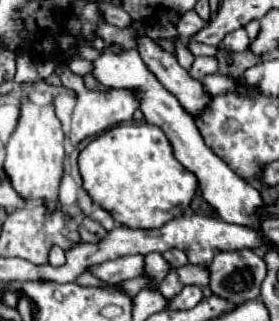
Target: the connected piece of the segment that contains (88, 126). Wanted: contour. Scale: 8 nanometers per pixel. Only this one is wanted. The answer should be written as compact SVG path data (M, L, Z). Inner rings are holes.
M59 64L57 66L57 74L63 82L63 86L71 88L77 92L77 106L73 110L73 120L71 120L71 132L69 132L69 140L73 146L77 146L81 140L101 134L107 128L115 126L117 122L125 122L133 118L133 112L139 108L139 100L135 98L135 92L131 90L107 90L107 92L91 92L85 90L81 76L75 76L67 66Z

